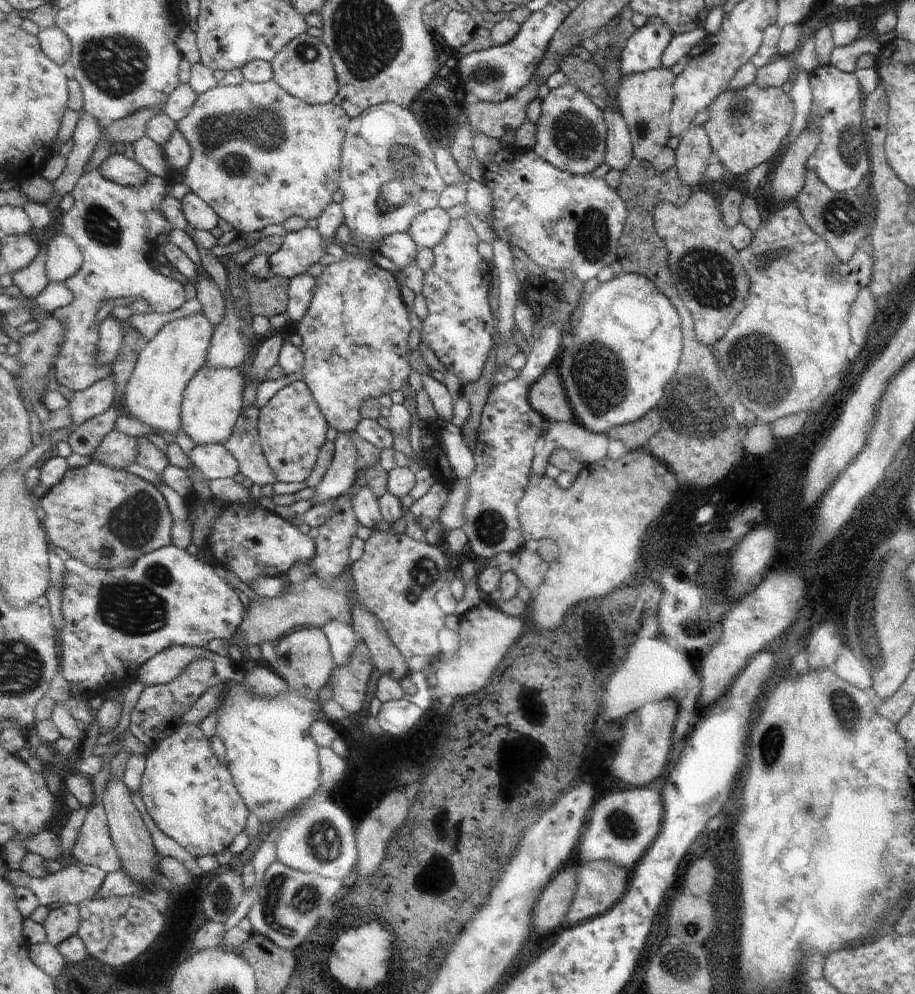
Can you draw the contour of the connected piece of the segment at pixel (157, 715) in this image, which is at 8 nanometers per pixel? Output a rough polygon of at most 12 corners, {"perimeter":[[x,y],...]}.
{"perimeter":[[193,662],[164,685],[149,685],[129,730],[149,750],[184,722],[221,682],[215,662]]}

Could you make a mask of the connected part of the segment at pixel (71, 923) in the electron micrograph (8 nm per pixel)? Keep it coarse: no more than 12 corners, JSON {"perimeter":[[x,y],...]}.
{"perimeter":[[80,906],[50,909],[42,923],[54,945],[77,936]]}

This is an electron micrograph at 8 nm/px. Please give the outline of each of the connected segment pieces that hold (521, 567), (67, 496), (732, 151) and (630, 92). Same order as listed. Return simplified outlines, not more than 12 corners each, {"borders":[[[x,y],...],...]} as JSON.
{"borders":[[[518,550],[514,570],[535,592],[550,569],[537,552]],[[95,460],[41,498],[51,545],[94,569],[172,544],[163,490]],[[780,88],[725,90],[701,126],[740,176],[779,150],[793,120]],[[676,75],[621,79],[634,156],[652,163],[673,135]]]}

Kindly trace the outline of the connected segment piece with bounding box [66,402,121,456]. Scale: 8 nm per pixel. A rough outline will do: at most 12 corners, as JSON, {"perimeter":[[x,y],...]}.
{"perimeter":[[119,402],[67,438],[75,454],[92,456],[115,430]]}

